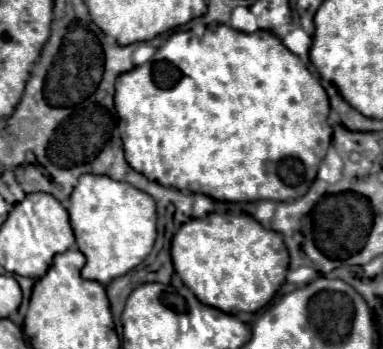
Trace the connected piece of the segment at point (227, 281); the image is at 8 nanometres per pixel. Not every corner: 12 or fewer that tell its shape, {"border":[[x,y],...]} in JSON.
{"border":[[212,212],[172,238],[176,274],[228,314],[267,307],[282,234]]}

